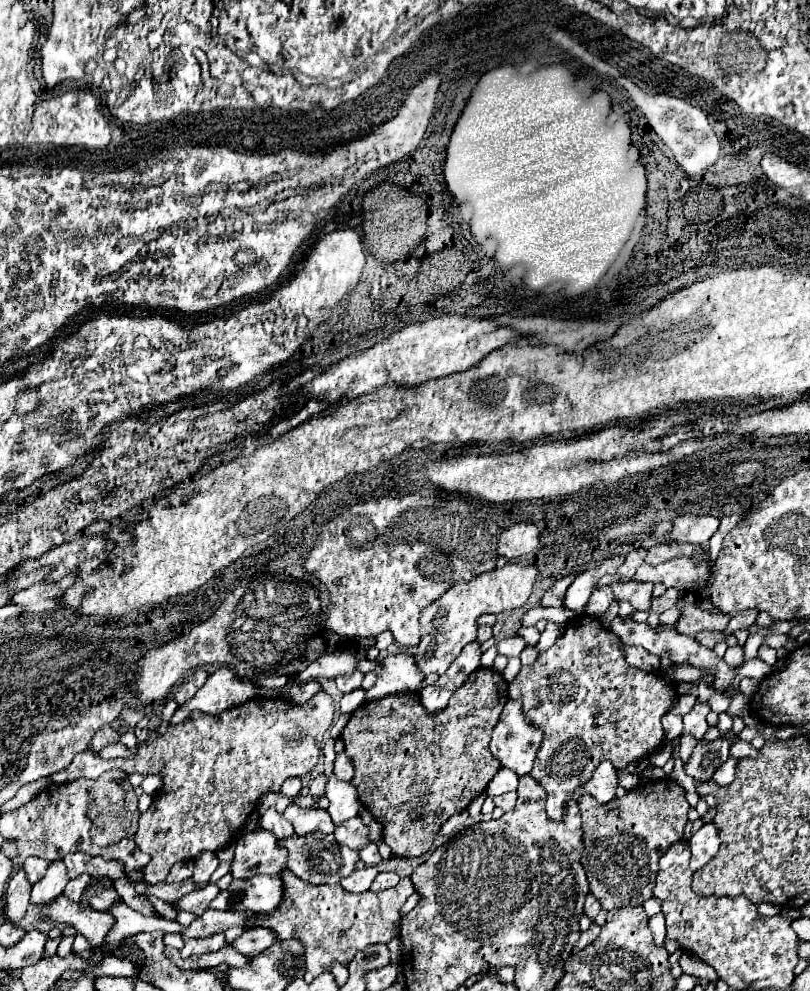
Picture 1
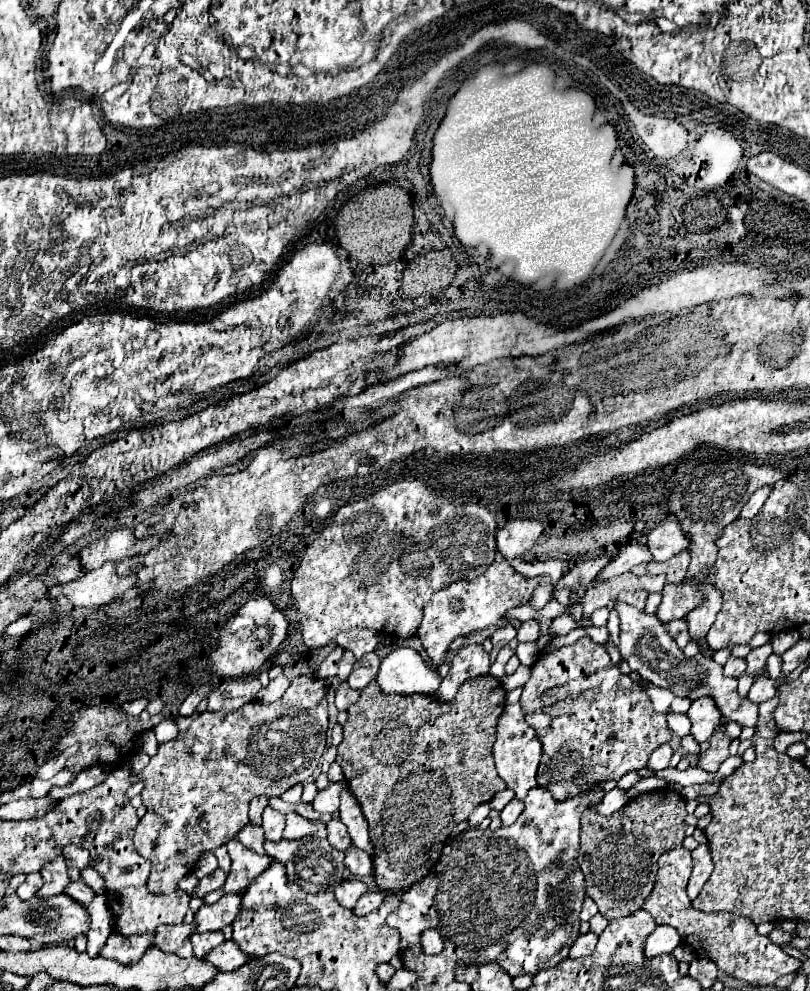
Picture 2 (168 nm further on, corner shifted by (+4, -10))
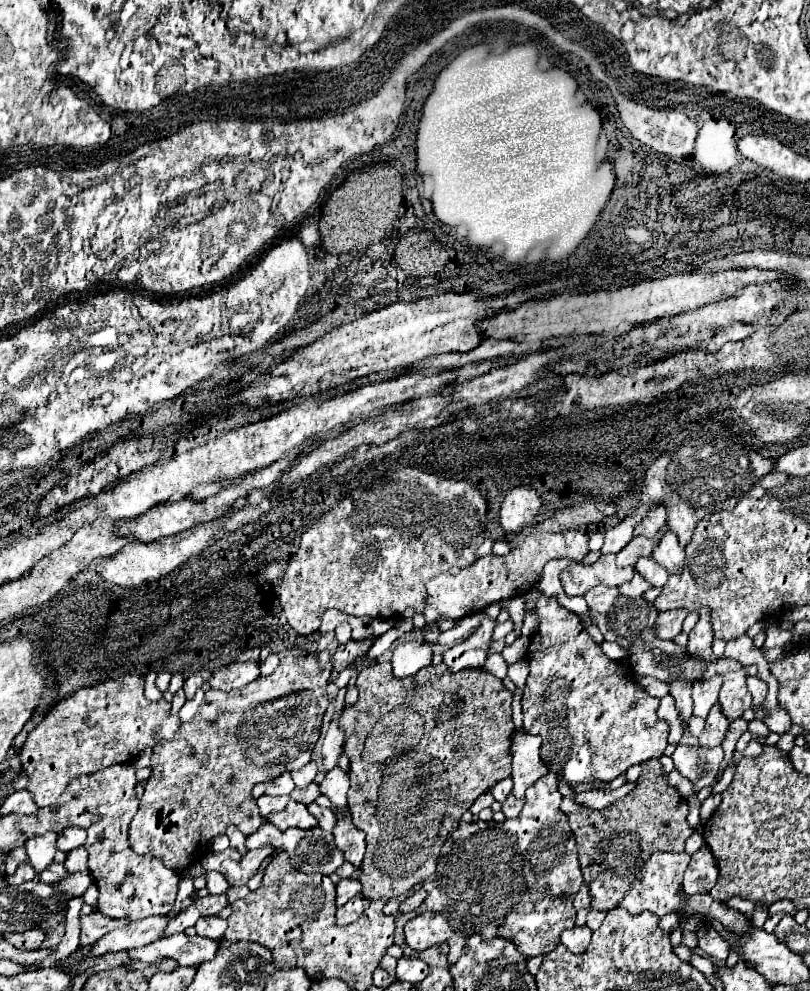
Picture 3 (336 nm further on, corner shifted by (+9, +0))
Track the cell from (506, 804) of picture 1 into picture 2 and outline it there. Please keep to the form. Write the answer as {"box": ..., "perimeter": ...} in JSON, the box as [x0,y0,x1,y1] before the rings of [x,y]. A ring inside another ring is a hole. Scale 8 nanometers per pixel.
{"box":[501,798,523,826],"perimeter":[[[513,798],[505,808],[503,808],[503,812],[501,812],[501,820],[503,820],[503,826],[511,826],[517,818],[519,818],[519,814],[523,812],[523,802],[521,800],[517,800],[517,798]]]}

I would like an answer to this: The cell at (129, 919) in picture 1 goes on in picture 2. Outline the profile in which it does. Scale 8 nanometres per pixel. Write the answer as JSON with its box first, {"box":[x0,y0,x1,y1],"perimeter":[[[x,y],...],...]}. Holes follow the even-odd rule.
{"box":[81,866,103,894],"perimeter":[[[85,866],[83,870],[81,870],[81,878],[83,878],[83,882],[87,884],[87,886],[91,886],[97,894],[103,894],[103,878],[91,868],[91,866]]]}

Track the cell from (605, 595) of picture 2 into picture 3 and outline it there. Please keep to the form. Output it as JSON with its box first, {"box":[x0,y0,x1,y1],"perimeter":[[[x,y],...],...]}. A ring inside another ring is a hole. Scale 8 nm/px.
{"box":[562,554,634,596],"perimeter":[[[614,554],[600,556],[594,564],[572,564],[562,572],[562,586],[568,596],[584,596],[590,588],[604,584],[604,586],[620,586],[629,581],[634,574],[633,567],[616,568]]]}

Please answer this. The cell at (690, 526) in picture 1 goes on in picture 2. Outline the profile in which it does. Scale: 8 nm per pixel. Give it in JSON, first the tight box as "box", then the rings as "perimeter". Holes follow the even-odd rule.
{"box":[647,520,689,562],"perimeter":[[[665,520],[647,534],[647,546],[653,554],[653,560],[665,562],[671,556],[675,556],[677,552],[687,550],[689,538],[683,534],[677,520]]]}

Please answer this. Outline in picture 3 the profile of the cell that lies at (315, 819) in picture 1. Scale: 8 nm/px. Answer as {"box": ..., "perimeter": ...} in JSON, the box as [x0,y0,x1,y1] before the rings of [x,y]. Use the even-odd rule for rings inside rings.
{"box":[268,800,316,830],"perimeter":[[[290,800],[286,810],[282,810],[280,814],[272,814],[272,818],[268,818],[276,828],[286,830],[286,828],[312,828],[316,826],[316,818],[306,810],[304,804]]]}

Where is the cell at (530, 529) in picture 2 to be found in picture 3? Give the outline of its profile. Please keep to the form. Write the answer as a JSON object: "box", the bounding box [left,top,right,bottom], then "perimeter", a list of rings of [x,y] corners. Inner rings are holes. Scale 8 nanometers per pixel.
{"box":[500,486,540,532],"perimeter":[[[528,486],[512,488],[500,508],[500,526],[506,532],[520,532],[524,526],[528,526],[538,510],[540,510],[540,498],[538,494]]]}

